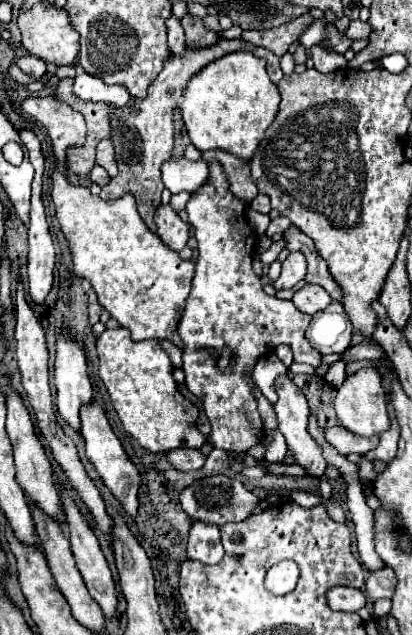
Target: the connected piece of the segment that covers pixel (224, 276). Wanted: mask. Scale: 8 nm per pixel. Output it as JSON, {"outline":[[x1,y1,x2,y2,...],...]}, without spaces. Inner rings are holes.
{"outline":[[216,160,208,162,208,168,208,180,186,204,188,222,198,240,198,258,192,292,186,300,178,334,184,342,186,388,202,400,212,424,208,442,214,448,240,454,256,442,262,442,264,436,256,398,252,396,254,382,244,376,244,368,254,368,256,360,270,354,278,344,292,346,296,362,306,362,314,368,322,364,322,354,306,340,305,331,312,316,300,312,290,300,264,294,260,278,252,270,256,236,244,216,248,202,230,192,230,182],[224,344,236,352,236,368,220,372,218,360,212,358,208,350,222,350]]}

